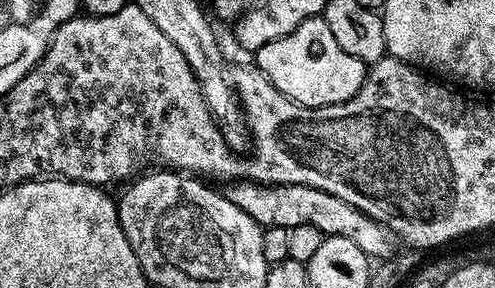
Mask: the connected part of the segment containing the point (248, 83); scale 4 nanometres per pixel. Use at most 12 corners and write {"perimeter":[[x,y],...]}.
{"perimeter":[[258,66],[234,69],[233,83],[253,141],[250,179],[277,184],[293,162],[275,144],[289,118],[337,118],[341,104],[307,108]]}

